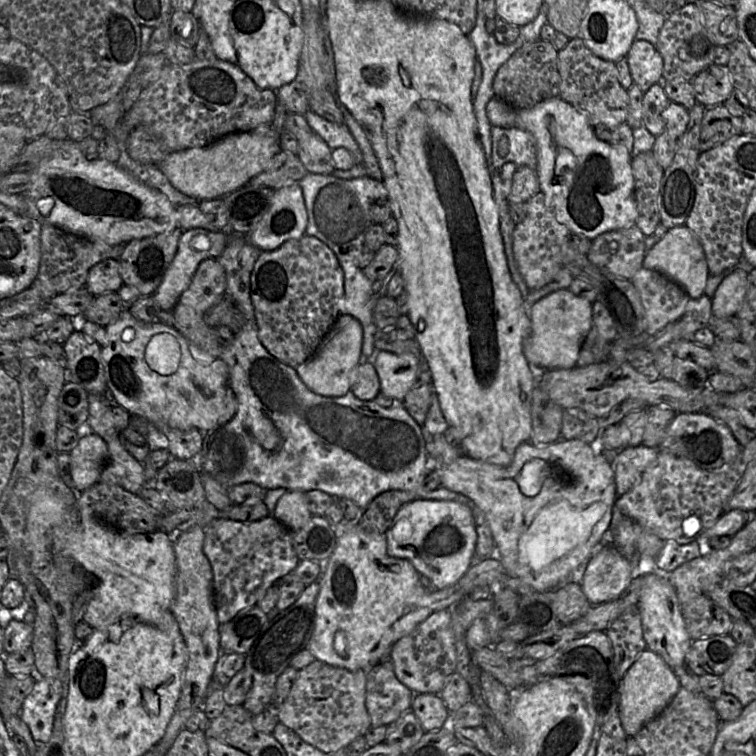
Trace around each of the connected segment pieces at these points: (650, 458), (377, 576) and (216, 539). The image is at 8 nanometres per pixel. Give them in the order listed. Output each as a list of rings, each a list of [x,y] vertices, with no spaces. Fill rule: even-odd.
[[[643,444],[625,447],[611,462],[616,480],[616,500],[629,492],[640,480],[645,469],[657,458],[658,449]]]
[[[343,519],[335,528],[336,544],[332,554],[324,561],[324,571],[320,577],[320,590],[316,599],[315,623],[312,636],[306,646],[315,659],[335,667],[350,671],[366,672],[374,665],[389,656],[393,645],[408,635],[431,613],[449,609],[468,597],[478,586],[489,586],[497,589],[507,571],[497,557],[477,561],[466,574],[453,586],[436,590],[427,595],[422,591],[418,574],[412,564],[387,554],[385,533],[366,532],[358,520]]]
[[[273,516],[254,522],[215,518],[204,528],[203,552],[213,573],[214,603],[219,624],[255,606],[266,590],[291,573],[298,562],[292,532]]]

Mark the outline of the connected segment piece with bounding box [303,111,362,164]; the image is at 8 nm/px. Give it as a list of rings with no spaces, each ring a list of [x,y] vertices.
[[[307,111],[303,116],[309,127],[324,140],[330,149],[345,148],[353,156],[355,164],[362,163],[358,144],[345,123],[330,122],[312,111]]]

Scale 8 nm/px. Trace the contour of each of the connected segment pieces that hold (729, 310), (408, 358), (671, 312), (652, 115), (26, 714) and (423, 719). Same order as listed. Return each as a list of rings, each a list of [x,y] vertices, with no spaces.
[[[736,265],[718,286],[712,296],[712,315],[725,318],[735,316],[747,291],[749,272],[741,265]]]
[[[379,351],[373,365],[379,377],[380,392],[395,401],[402,401],[417,381],[418,364],[412,353]]]
[[[644,266],[633,276],[631,282],[640,294],[648,335],[658,333],[669,323],[681,318],[691,299],[677,283],[659,271]]]
[[[662,83],[654,84],[644,92],[643,98],[643,126],[656,137],[666,130],[663,113],[670,104]]]
[[[45,677],[26,697],[21,718],[39,744],[48,742],[53,733],[54,719],[63,694],[63,683],[57,678]]]
[[[414,693],[411,709],[424,732],[441,729],[450,713],[440,696],[431,693]]]

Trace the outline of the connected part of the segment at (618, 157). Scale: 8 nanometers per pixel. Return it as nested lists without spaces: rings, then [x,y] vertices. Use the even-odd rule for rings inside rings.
[[[494,96],[487,103],[486,114],[493,126],[519,128],[532,134],[537,146],[539,189],[556,220],[565,225],[572,234],[581,234],[593,241],[602,233],[636,224],[638,211],[634,196],[632,154],[624,146],[599,140],[587,117],[570,103],[558,96],[528,109],[517,109]]]

